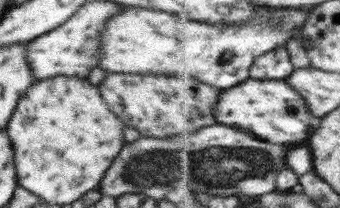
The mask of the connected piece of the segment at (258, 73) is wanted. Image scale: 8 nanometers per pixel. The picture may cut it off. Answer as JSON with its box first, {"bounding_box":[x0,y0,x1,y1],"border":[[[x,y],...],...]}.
{"bounding_box":[252,45,296,80],"border":[[[287,45],[261,56],[256,64],[252,65],[253,79],[257,80],[286,80],[295,71],[296,65]]]}

